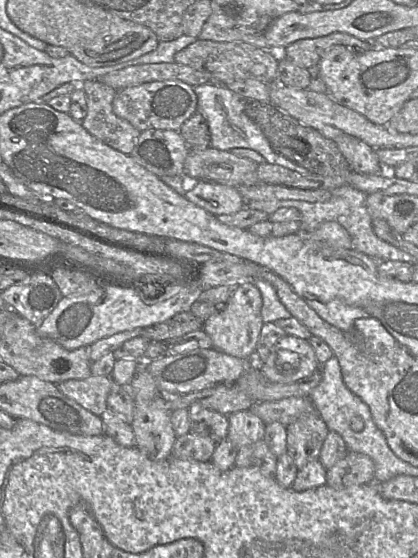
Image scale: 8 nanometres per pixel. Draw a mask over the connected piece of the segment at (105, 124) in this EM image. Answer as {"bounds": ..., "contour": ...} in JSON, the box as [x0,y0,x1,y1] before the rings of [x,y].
{"bounds":[79,80,141,155],"contour":[[[97,80],[85,81],[79,86],[87,98],[87,114],[81,121],[85,130],[111,148],[131,155],[141,132],[113,112],[112,103],[117,91]]]}

